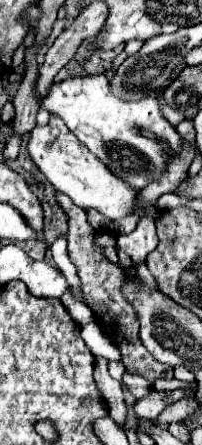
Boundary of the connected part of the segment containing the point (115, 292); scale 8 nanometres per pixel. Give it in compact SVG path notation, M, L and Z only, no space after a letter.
M55 192L55 198L67 216L69 258L77 268L83 298L89 304L89 308L95 312L95 322L99 326L103 326L109 340L117 346L117 350L121 352L121 362L127 366L127 370L131 370L131 374L143 374L143 378L147 378L147 382L151 382L151 384L155 384L155 380L159 380L159 378L171 380L173 368L167 364L159 364L141 344L137 314L135 314L133 306L121 294L121 284L125 280L125 272L119 270L119 266L115 266L113 262L107 262L107 258L103 258L103 250L99 250L99 246L95 246L95 228L89 224L87 212L81 210L79 206L75 206L71 202L71 198L67 198L67 194L63 194L63 192Z

